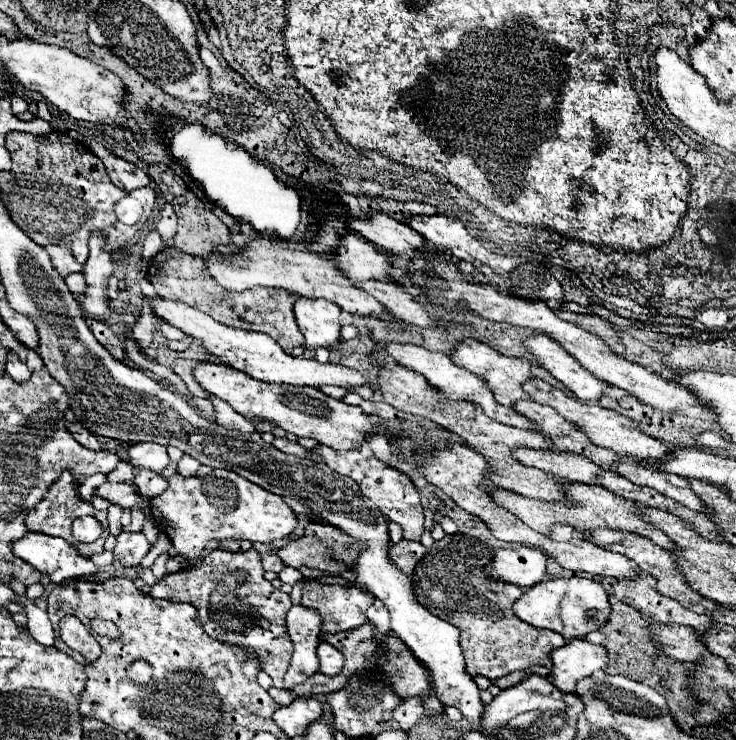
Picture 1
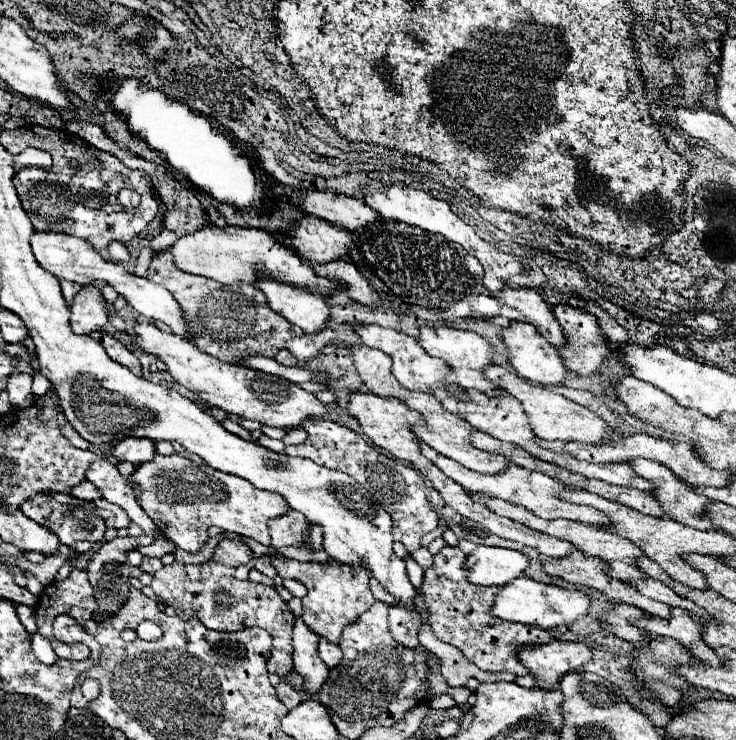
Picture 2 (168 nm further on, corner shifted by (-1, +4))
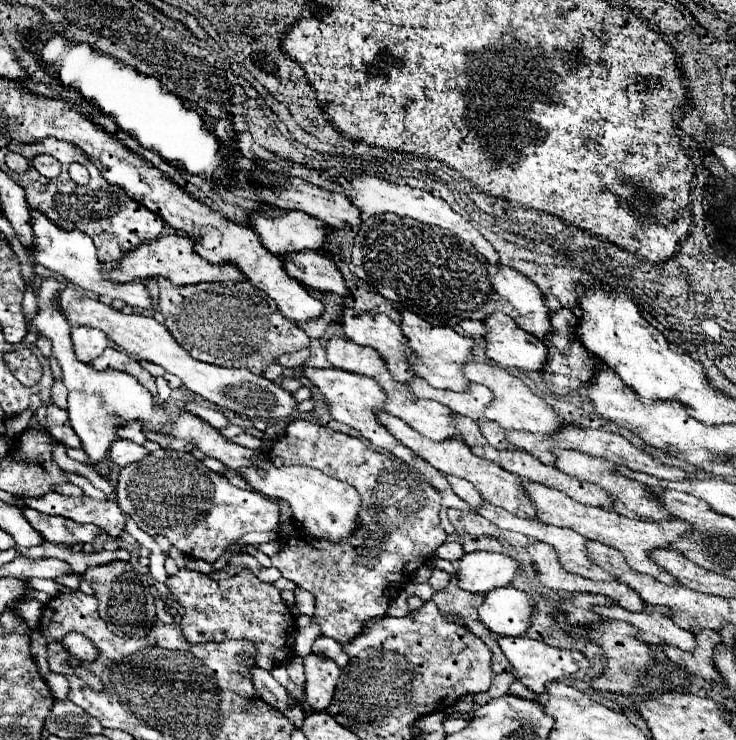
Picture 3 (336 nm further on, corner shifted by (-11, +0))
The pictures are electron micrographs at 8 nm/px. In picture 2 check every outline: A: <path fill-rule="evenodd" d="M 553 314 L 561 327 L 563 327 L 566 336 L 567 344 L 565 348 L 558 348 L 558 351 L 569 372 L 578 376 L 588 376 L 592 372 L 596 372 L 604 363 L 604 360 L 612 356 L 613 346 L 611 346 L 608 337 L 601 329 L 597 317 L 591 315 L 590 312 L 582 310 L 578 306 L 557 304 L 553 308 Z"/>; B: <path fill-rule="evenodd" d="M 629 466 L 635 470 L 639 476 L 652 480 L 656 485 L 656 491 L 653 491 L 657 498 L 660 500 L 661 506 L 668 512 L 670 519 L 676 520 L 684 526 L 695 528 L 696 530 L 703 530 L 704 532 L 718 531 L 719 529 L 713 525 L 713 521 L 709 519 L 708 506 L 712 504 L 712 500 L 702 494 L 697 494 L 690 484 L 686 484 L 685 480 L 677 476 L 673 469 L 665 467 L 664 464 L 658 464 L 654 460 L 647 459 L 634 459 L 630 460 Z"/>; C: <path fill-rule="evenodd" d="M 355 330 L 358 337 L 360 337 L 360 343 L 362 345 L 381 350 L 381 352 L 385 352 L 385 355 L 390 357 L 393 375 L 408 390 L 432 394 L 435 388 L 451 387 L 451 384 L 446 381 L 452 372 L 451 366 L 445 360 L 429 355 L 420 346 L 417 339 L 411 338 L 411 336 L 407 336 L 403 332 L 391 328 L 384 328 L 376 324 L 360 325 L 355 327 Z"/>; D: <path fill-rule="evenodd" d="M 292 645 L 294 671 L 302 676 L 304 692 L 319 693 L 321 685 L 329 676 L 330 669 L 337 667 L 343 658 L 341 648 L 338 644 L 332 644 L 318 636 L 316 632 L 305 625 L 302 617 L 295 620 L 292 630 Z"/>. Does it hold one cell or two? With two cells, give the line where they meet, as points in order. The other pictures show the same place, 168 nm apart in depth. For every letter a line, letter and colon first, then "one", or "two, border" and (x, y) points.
A: one
B: one
C: one
D: two, border (320, 637), (317, 643), (317, 653), (329, 669)

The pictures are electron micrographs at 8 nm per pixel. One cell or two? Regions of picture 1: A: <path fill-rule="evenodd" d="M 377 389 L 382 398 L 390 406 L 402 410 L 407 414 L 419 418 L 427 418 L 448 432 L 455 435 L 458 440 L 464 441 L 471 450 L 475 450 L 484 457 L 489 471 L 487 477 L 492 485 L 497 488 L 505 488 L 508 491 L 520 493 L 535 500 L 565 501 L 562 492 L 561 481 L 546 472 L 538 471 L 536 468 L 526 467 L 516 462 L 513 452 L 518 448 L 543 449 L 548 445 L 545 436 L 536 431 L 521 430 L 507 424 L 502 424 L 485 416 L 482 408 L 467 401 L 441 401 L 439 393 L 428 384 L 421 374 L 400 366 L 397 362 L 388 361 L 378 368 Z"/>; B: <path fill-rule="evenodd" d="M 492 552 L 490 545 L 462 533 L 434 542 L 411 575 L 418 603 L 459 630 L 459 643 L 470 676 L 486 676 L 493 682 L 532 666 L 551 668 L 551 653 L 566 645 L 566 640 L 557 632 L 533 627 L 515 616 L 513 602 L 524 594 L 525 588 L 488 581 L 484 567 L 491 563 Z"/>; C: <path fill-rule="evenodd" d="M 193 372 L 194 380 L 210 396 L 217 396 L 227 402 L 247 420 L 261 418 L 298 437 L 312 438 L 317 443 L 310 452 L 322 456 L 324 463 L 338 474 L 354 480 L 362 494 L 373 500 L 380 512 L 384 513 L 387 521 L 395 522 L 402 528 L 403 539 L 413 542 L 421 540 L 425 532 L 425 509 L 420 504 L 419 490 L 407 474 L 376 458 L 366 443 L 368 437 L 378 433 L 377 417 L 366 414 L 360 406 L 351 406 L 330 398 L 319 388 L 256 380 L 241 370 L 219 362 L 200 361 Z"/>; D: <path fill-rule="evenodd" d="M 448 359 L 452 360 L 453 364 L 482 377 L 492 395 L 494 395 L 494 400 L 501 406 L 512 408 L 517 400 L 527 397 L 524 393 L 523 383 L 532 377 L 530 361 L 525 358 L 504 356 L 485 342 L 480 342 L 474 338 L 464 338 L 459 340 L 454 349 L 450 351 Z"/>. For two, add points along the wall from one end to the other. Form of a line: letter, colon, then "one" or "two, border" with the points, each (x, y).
A: one
B: one
C: two, border (365, 442), (358, 447), (345, 450), (334, 449), (328, 445), (317, 443)
D: one

